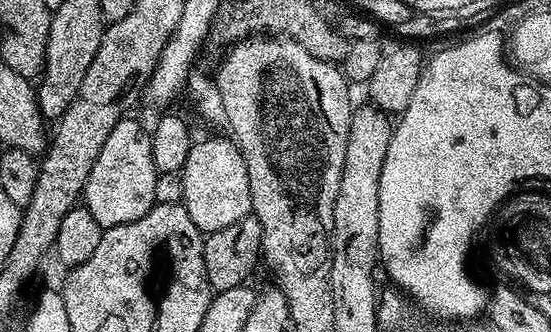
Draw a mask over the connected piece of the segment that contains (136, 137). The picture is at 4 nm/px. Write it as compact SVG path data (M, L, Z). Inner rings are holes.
M122 117L115 129L111 129L111 137L107 137L103 149L99 149L99 157L95 157L95 165L91 165L91 177L87 177L87 185L83 192L83 205L91 213L91 217L99 221L102 229L139 221L139 217L146 215L157 202L155 181L158 173L155 161L151 161L151 134L143 124L129 118Z

